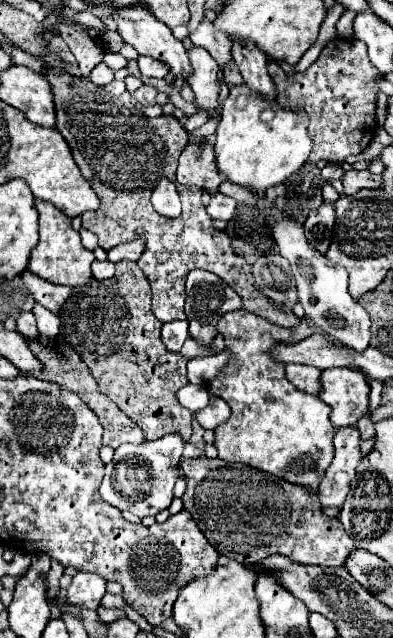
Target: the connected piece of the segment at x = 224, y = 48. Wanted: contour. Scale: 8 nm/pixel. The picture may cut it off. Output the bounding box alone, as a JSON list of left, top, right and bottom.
[190,18,232,66]

